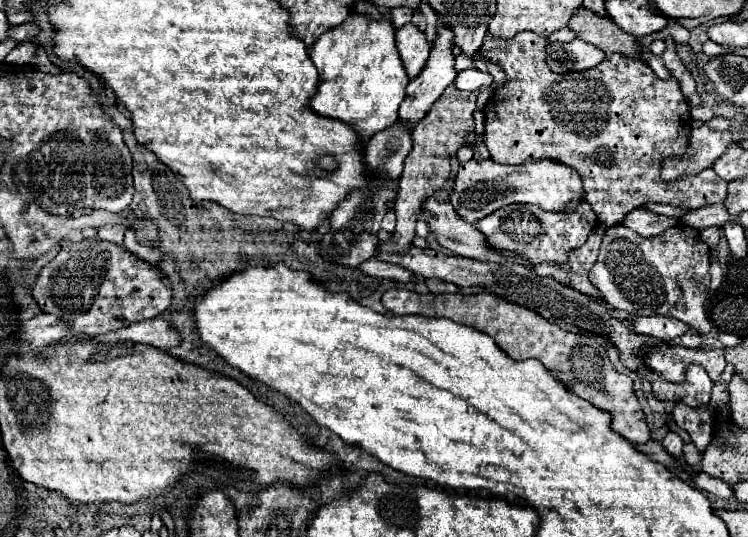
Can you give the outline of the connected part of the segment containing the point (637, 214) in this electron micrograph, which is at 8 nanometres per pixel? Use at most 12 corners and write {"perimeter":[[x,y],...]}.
{"perimeter":[[636,209],[622,225],[642,237],[674,227],[678,217]]}

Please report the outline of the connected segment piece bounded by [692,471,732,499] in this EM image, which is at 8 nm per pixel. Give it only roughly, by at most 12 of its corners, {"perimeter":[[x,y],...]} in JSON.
{"perimeter":[[704,471],[692,475],[696,487],[732,499],[730,485]]}

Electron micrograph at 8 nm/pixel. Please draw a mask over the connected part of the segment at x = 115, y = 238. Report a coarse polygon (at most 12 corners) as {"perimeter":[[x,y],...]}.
{"perimeter":[[126,227],[98,229],[100,239],[122,245]]}

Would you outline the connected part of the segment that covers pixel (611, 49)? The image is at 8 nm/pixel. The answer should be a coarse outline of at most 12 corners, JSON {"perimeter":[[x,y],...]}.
{"perimeter":[[580,7],[568,27],[606,55],[638,57],[636,39]]}

